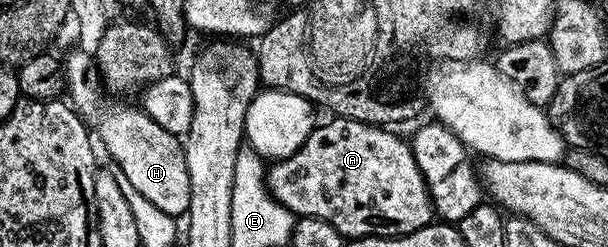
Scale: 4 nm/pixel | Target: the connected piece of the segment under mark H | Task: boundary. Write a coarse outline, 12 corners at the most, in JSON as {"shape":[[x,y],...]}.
{"shape":[[93,57],[63,59],[75,112],[124,182],[173,218],[190,207],[184,144],[138,106],[107,103]]}

